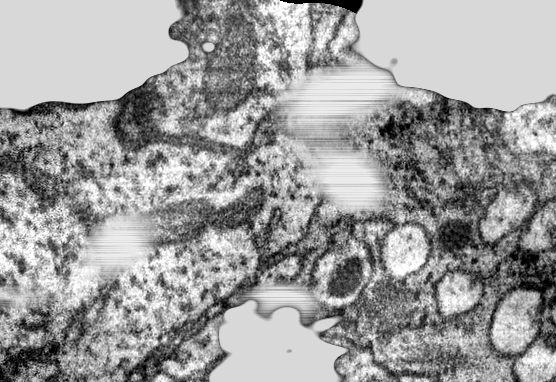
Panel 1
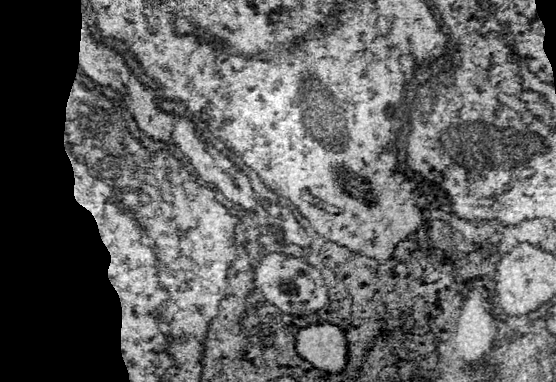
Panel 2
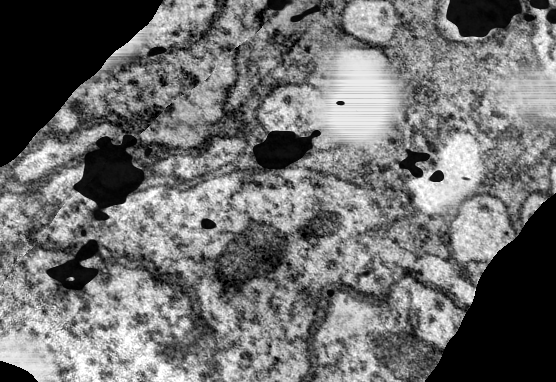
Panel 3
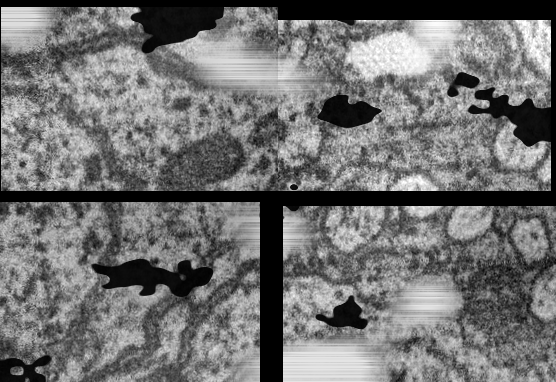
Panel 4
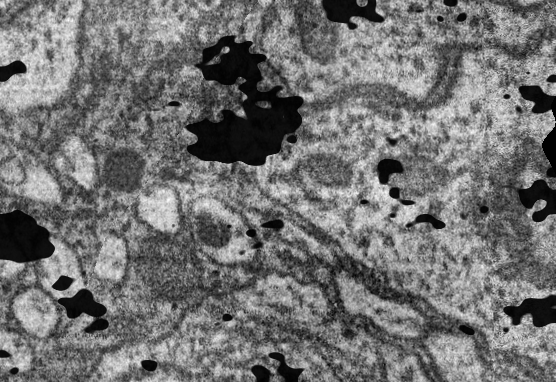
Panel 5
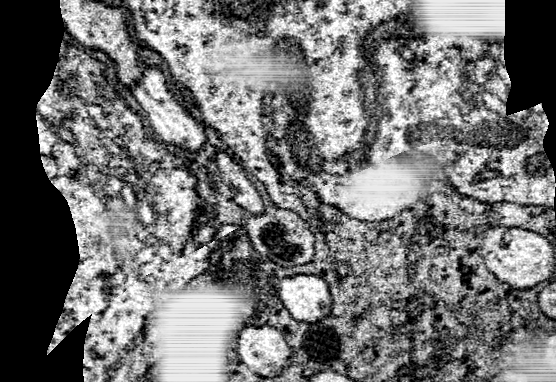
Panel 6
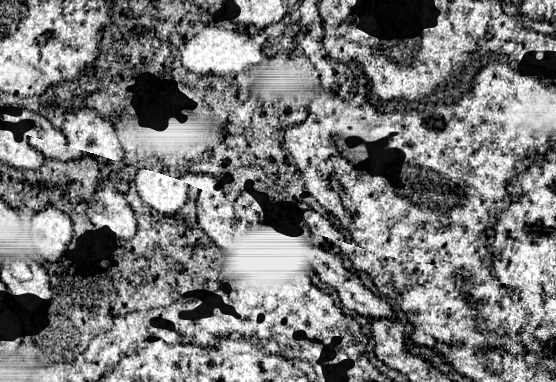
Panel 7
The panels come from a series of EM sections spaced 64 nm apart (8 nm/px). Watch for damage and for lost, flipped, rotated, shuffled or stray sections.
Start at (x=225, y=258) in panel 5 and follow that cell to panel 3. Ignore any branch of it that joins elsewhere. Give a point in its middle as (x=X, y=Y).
(x=296, y=108)

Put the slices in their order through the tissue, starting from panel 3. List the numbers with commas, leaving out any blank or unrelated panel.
3, 4, 7, 2, 1, 6, 5

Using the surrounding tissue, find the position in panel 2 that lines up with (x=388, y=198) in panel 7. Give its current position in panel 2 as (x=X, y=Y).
(x=319, y=164)

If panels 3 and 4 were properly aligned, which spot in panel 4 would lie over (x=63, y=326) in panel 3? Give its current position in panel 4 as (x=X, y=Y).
(x=28, y=273)

